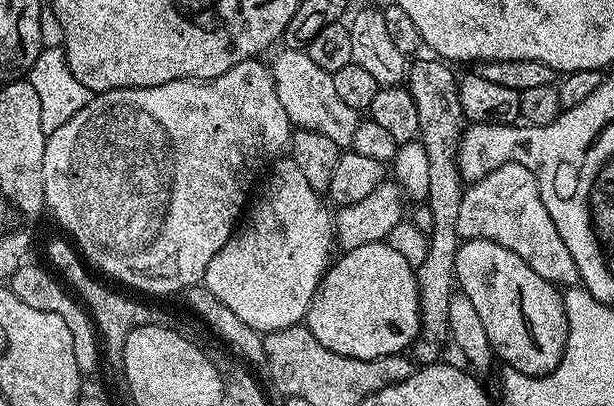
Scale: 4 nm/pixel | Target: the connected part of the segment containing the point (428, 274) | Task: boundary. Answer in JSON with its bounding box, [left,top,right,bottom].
[405,57,465,365]

